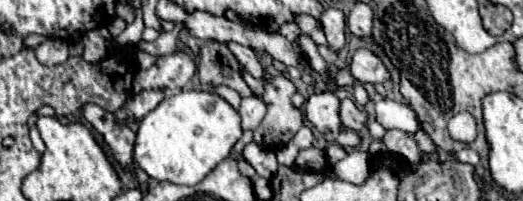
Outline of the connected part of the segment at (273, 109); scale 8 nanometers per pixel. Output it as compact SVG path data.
M276 76L270 82L264 82L262 100L268 106L268 114L264 122L254 130L254 142L258 146L268 150L276 150L280 144L286 146L302 128L304 114L290 102L294 92L296 88L286 76Z

